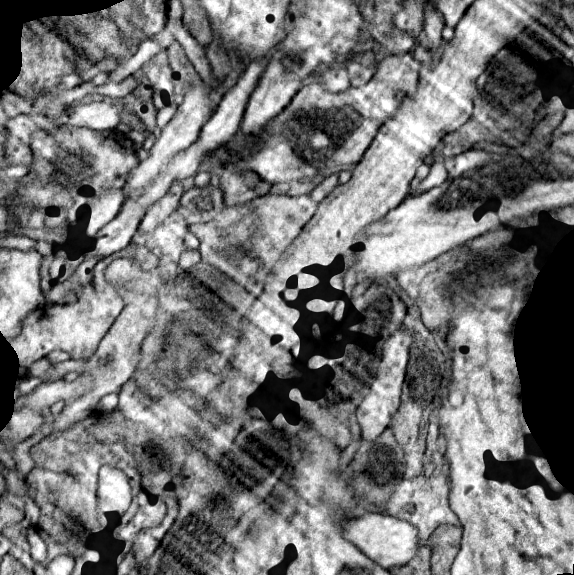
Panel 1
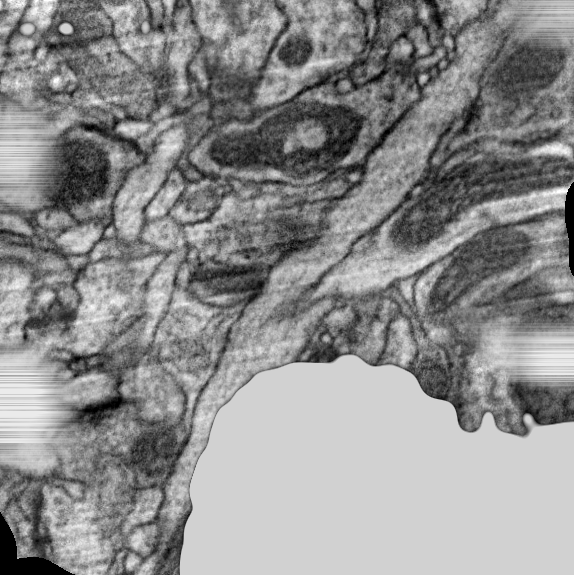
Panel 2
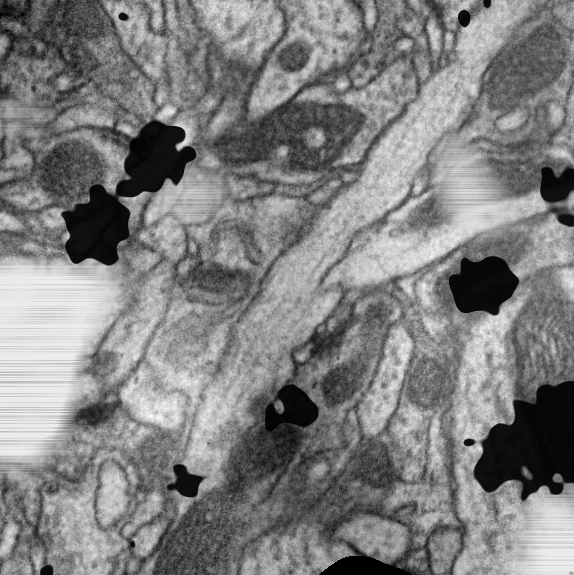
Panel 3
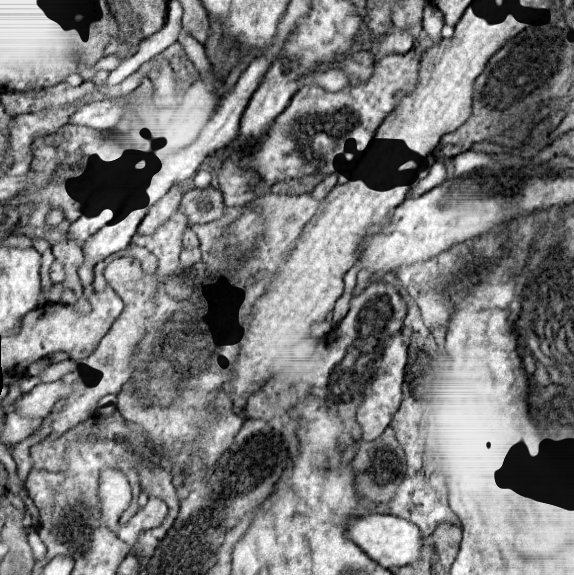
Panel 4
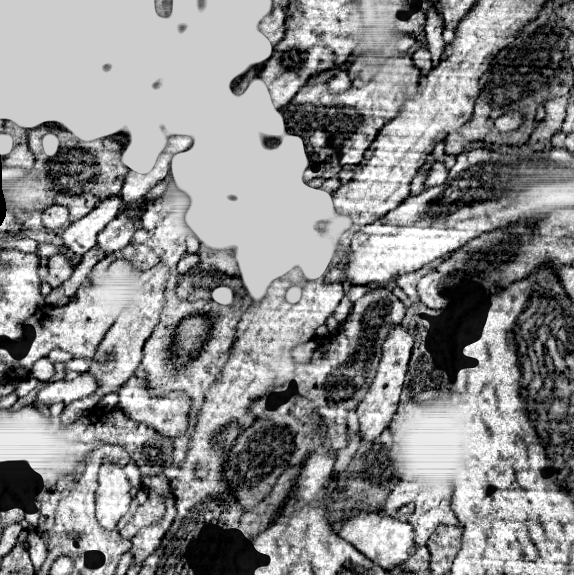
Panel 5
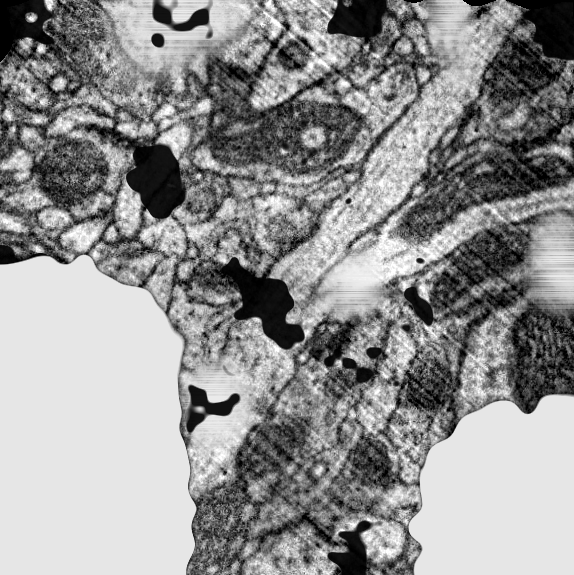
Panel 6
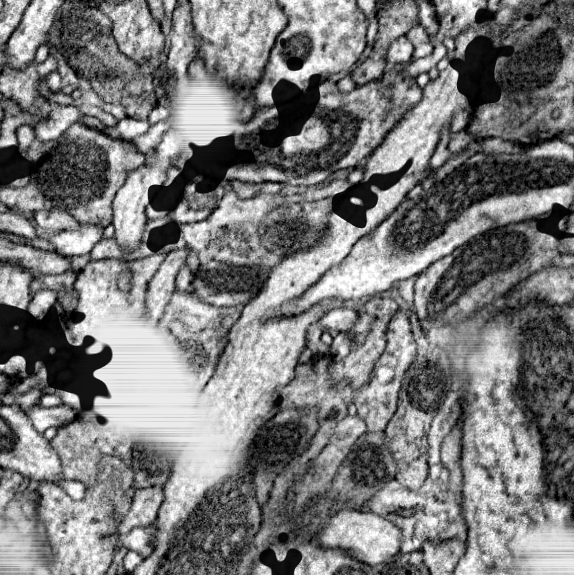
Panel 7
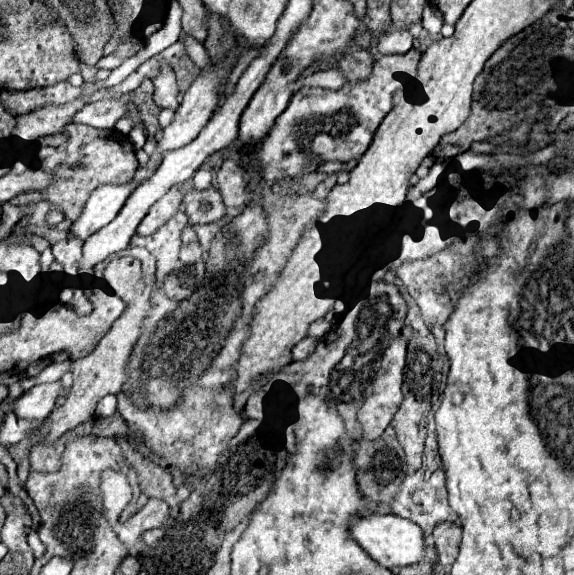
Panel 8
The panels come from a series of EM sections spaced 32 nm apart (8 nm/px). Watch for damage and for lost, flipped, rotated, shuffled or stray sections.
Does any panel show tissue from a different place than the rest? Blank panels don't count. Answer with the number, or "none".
none

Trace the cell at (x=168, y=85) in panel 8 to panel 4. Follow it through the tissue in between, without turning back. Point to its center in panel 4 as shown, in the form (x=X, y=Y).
(x=164, y=79)

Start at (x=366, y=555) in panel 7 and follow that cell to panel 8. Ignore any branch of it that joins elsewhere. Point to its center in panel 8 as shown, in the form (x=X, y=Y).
(x=394, y=542)

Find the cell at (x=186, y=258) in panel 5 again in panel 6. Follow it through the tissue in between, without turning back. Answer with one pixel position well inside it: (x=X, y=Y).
(x=187, y=268)

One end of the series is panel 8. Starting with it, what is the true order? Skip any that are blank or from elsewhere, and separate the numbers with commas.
8, 4, 1, 5, 3, 6, 2, 7

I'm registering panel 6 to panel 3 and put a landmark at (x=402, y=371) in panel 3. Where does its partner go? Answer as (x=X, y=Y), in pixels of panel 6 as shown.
(x=402, y=371)

